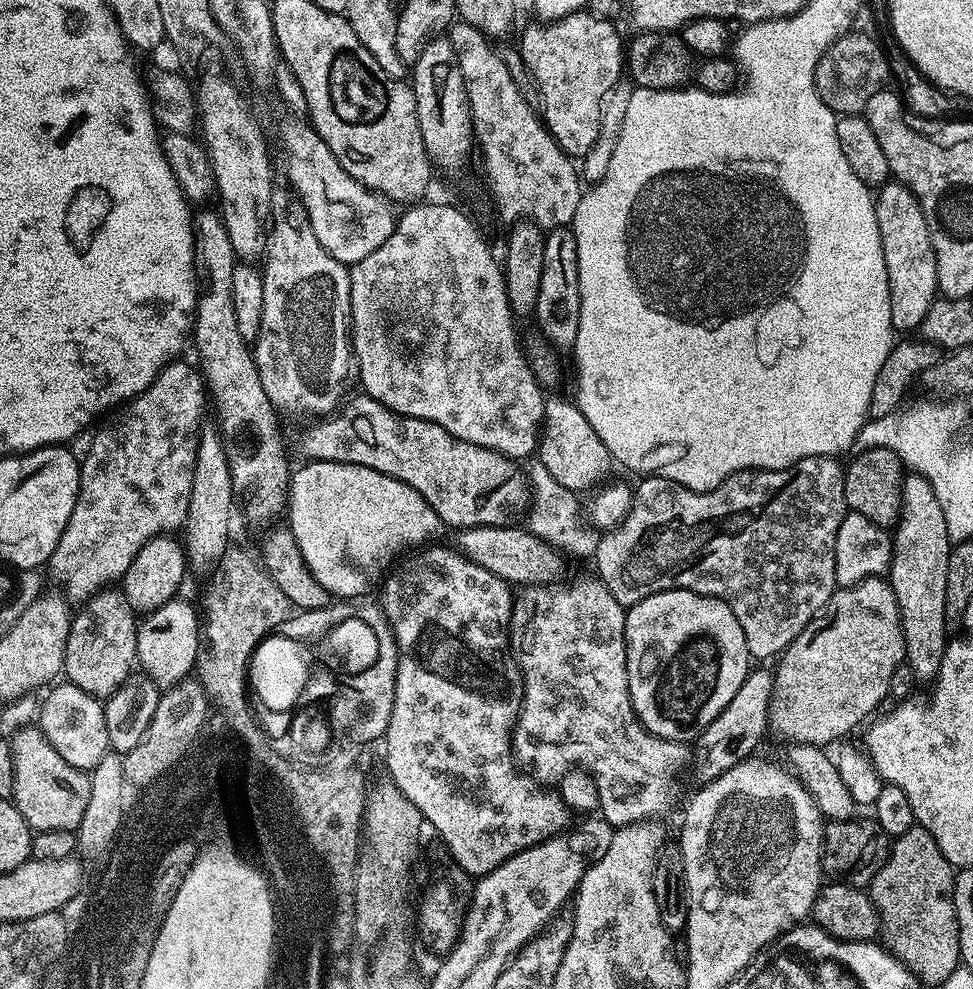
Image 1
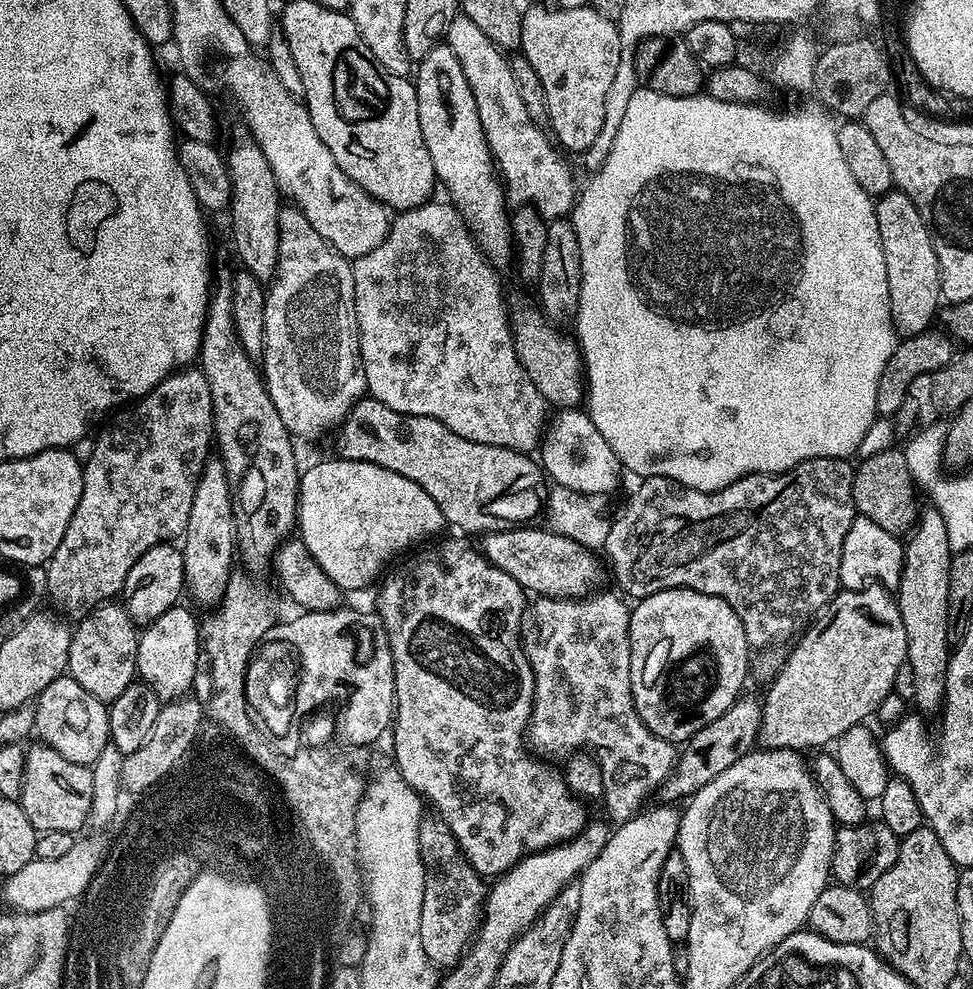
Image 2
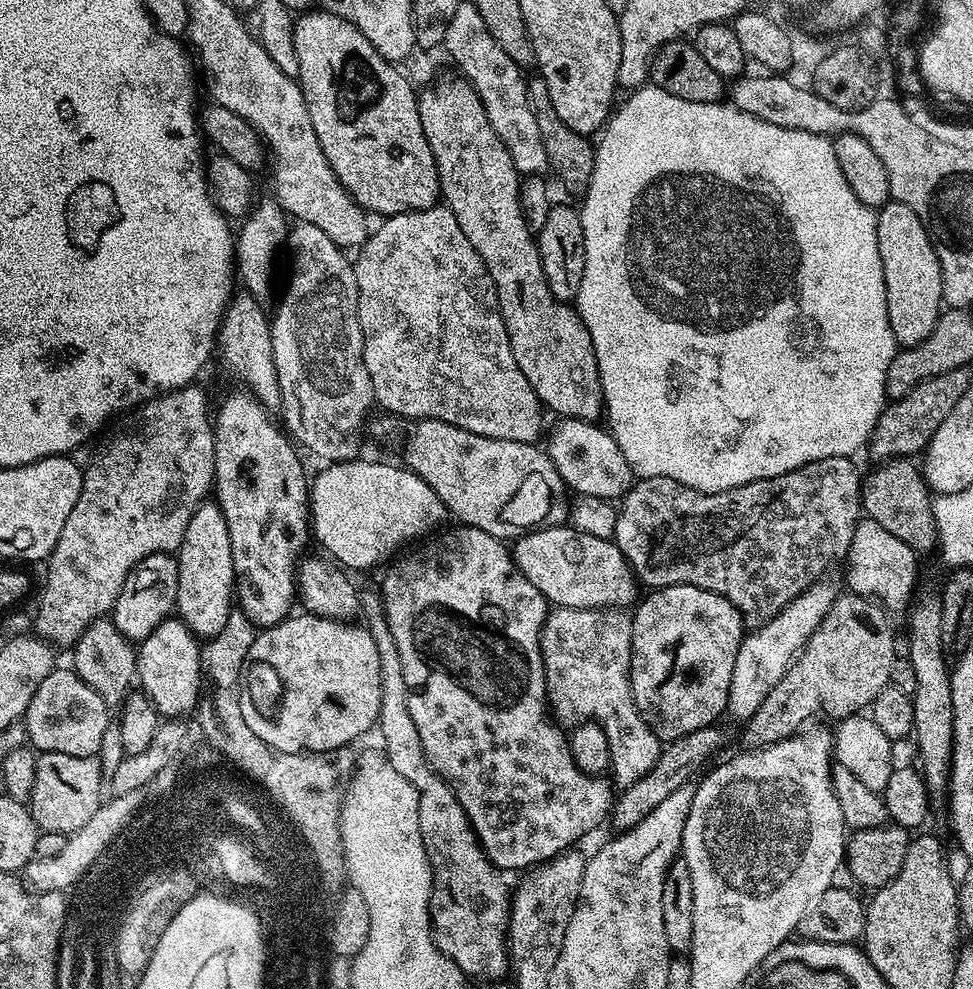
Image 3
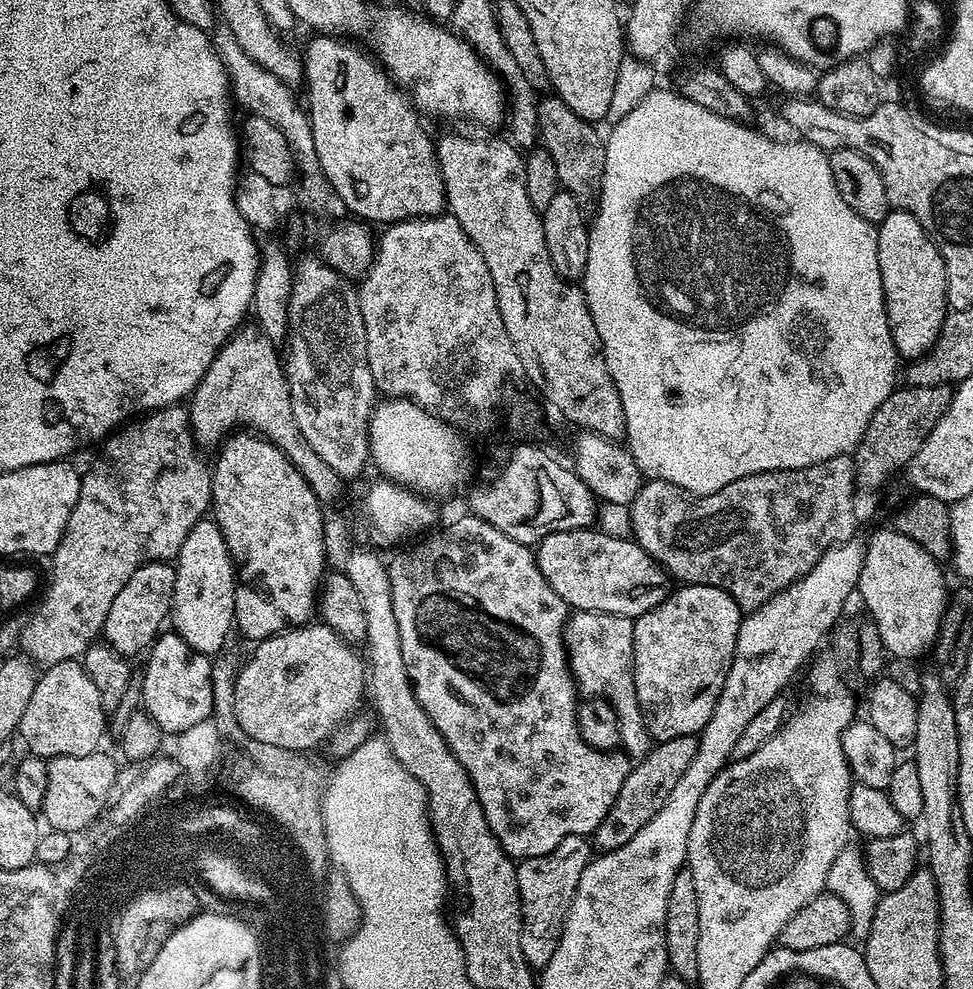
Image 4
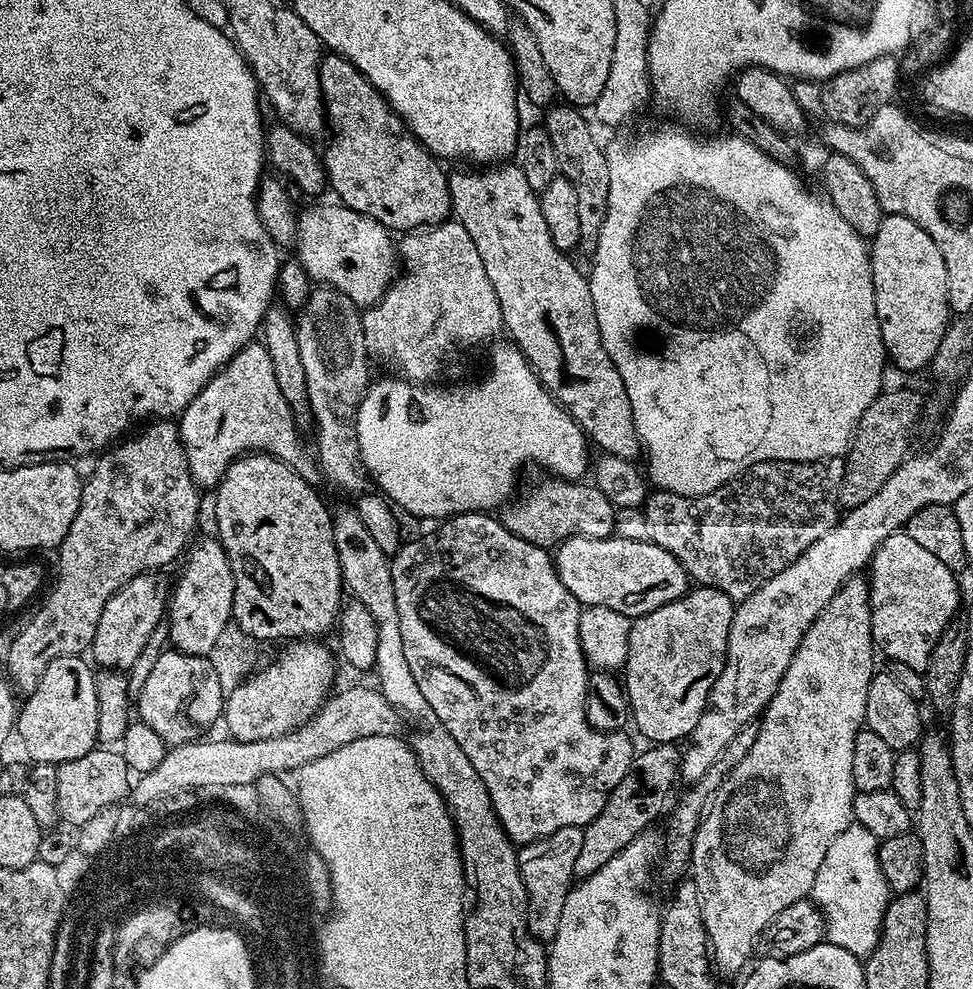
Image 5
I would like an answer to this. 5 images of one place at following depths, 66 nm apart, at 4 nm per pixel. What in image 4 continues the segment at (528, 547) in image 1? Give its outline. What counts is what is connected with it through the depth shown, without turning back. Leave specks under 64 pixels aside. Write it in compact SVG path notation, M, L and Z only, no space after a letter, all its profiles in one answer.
M592 528L551 532L535 549L543 577L569 609L633 618L654 610L670 591L670 577L632 538L614 538Z

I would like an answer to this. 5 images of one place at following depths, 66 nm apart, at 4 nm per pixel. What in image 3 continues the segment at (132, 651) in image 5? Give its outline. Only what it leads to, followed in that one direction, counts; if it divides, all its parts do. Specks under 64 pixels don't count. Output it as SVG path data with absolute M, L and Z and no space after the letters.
M159 552L148 555L131 571L115 600L112 619L124 637L133 642L145 640L175 609L178 590L176 556Z

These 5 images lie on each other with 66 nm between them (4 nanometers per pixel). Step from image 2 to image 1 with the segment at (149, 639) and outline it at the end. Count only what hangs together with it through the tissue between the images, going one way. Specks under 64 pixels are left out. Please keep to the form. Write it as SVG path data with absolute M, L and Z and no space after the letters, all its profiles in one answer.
M181 598L147 613L136 630L136 659L142 672L159 686L171 686L187 677L196 667L200 626L197 605L187 604Z

